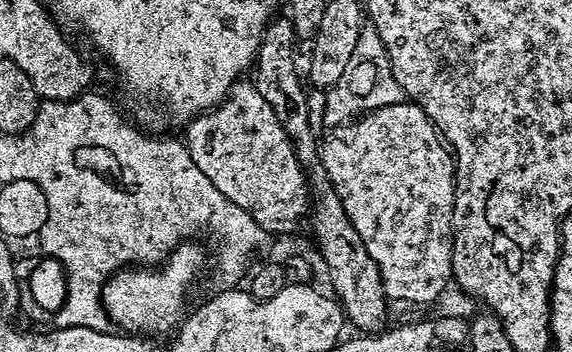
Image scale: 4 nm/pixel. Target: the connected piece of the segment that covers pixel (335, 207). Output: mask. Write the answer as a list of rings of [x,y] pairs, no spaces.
[[[274,17],[265,26],[261,44],[257,50],[255,85],[259,93],[263,93],[263,101],[275,109],[275,117],[279,117],[279,125],[288,133],[297,160],[307,169],[307,183],[311,188],[311,210],[307,216],[307,224],[313,230],[313,239],[317,242],[317,251],[329,270],[329,283],[333,286],[332,294],[345,312],[346,320],[353,323],[365,333],[377,333],[386,326],[385,303],[387,296],[383,289],[383,281],[375,261],[371,261],[371,253],[367,253],[367,245],[363,245],[363,237],[355,233],[347,213],[343,209],[343,201],[333,188],[333,182],[327,177],[325,166],[321,164],[321,148],[319,135],[313,132],[313,123],[309,120],[309,99],[305,96],[306,84],[303,75],[297,72],[297,45],[299,38],[289,17]]]

